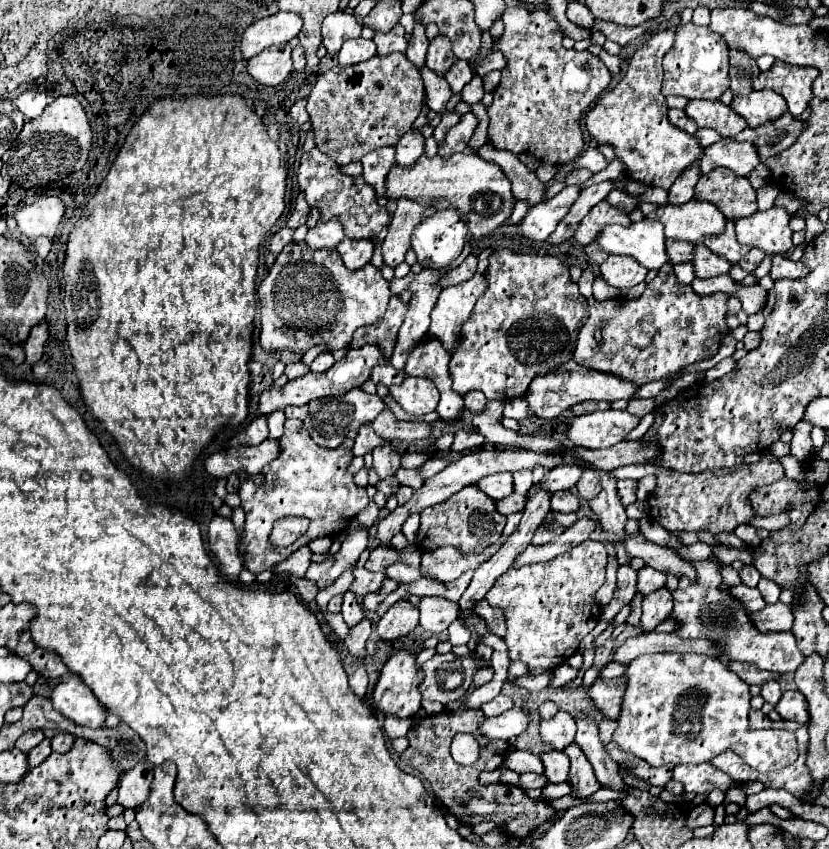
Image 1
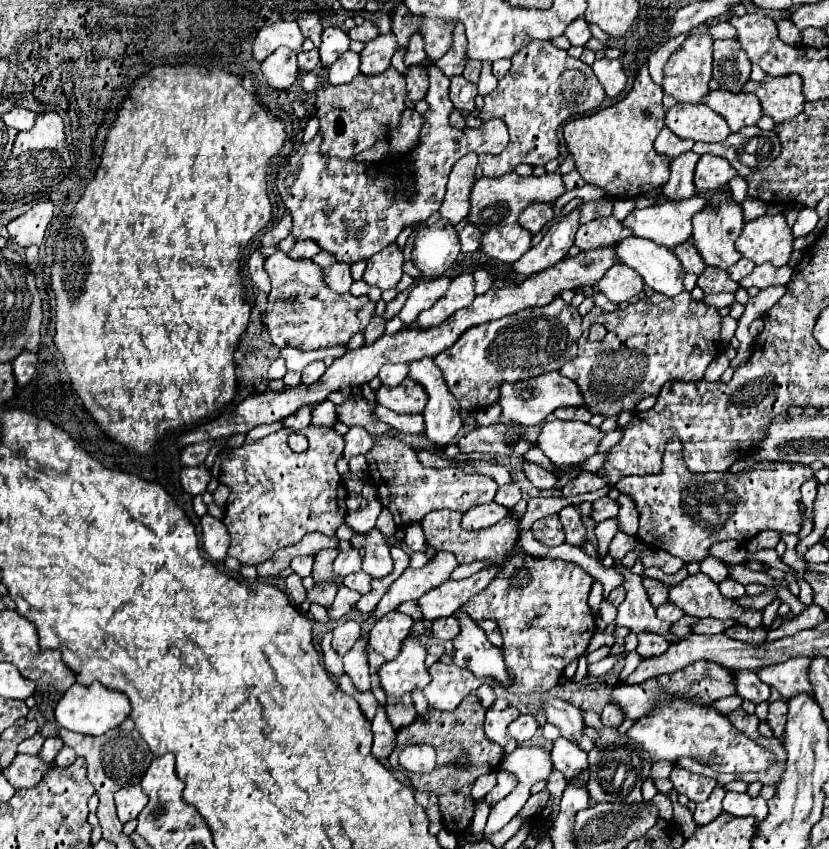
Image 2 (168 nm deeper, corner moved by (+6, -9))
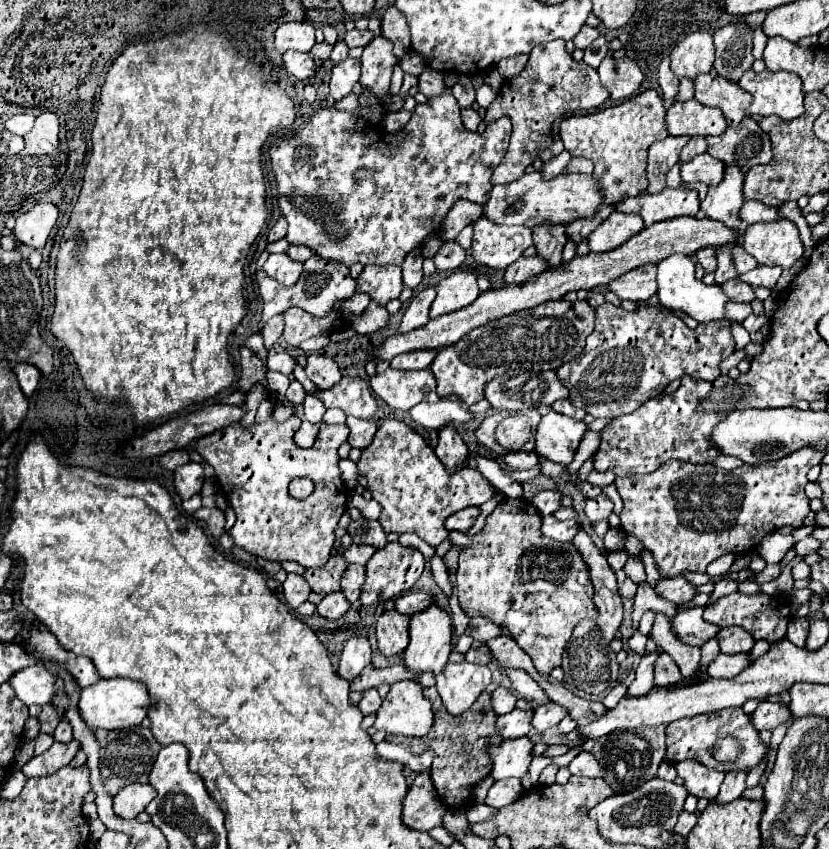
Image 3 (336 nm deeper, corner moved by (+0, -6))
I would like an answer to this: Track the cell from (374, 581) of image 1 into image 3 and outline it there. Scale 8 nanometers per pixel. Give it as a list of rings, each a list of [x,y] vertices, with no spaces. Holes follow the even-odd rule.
[[[335,591],[335,593],[329,593],[323,597],[323,601],[317,605],[317,613],[327,619],[339,619],[345,615],[345,611],[349,607],[351,605],[347,603],[347,599],[343,599],[343,593]]]

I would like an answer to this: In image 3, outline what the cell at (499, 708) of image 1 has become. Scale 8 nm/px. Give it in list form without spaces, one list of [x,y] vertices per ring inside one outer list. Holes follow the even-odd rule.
[[[513,709],[511,713],[499,715],[497,729],[499,729],[499,733],[501,733],[503,739],[525,737],[531,731],[531,719],[533,719],[533,711]]]

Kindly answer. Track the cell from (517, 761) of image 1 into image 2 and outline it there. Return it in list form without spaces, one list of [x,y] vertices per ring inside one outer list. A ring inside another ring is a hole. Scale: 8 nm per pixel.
[[[499,770],[499,772],[497,772],[497,786],[485,796],[485,802],[487,802],[489,806],[493,806],[495,802],[499,802],[499,800],[503,800],[507,794],[511,794],[515,786],[517,786],[515,774],[511,774],[511,772],[507,772],[507,770]]]

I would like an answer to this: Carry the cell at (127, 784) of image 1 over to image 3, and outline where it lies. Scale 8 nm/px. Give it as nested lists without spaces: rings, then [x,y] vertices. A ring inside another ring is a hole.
[[[133,783],[123,787],[113,797],[113,809],[121,819],[135,819],[155,797],[155,789],[151,785]]]

